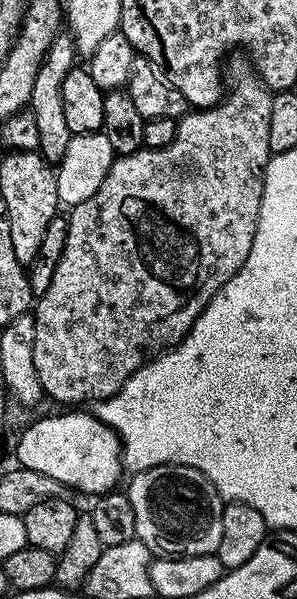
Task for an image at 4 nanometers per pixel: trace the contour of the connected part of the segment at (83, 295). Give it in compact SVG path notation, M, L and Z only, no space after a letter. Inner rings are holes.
M254 76L243 77L235 86L230 86L225 99L211 109L195 109L179 118L175 126L175 138L160 149L146 147L137 150L133 155L116 156L109 167L109 175L97 187L97 191L85 203L77 203L70 210L67 222L69 235L65 239L65 251L61 251L61 259L57 263L57 271L53 271L53 279L49 282L49 291L34 302L35 338L33 339L33 367L37 367L37 379L41 383L44 394L48 398L60 401L63 407L83 407L86 401L98 403L117 395L121 387L139 368L159 354L175 348L186 337L193 323L205 311L205 307L237 275L237 271L249 259L249 251L253 247L253 239L257 231L257 223L261 215L261 199L263 198L263 180L267 174L267 165L273 156L269 147L269 111L272 90Z

